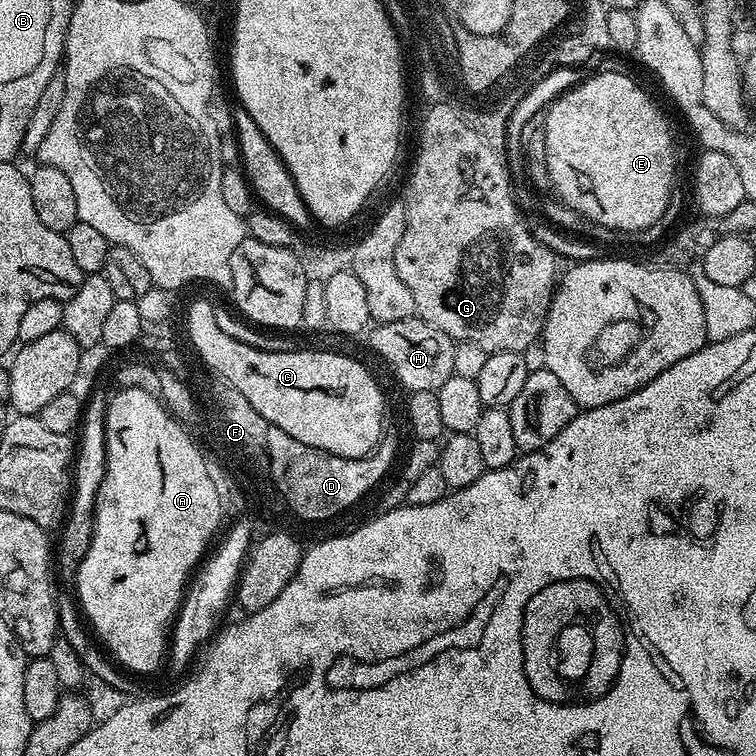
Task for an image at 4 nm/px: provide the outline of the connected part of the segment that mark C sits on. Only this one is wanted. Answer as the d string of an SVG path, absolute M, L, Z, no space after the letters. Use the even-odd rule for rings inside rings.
M192 304L188 308L188 325L186 332L191 334L193 338L200 344L200 353L209 360L220 372L224 372L224 377L232 380L232 385L242 390L242 394L246 397L247 402L265 419L265 421L278 430L286 430L286 434L290 434L290 438L298 438L298 442L306 442L306 446L314 446L323 452L329 452L335 456L342 458L354 458L361 460L363 456L371 455L373 449L378 445L380 437L385 435L384 428L384 396L380 393L380 388L376 385L376 380L359 364L356 360L351 360L348 354L338 351L317 351L299 350L293 352L263 352L262 349L255 349L254 346L248 346L245 342L236 341L234 338L226 334L225 331L218 328L218 323L212 318L212 304Z

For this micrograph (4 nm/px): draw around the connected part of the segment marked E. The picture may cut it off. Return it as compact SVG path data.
M597 71L596 76L589 80L581 82L577 88L572 88L568 93L560 94L552 100L547 109L545 118L545 162L549 170L551 187L556 187L555 194L558 200L567 208L572 208L578 215L592 221L595 224L601 224L602 227L608 227L619 234L633 234L646 227L652 227L663 216L667 204L671 200L671 194L674 187L672 179L676 176L676 156L672 153L672 132L668 129L668 124L664 121L662 113L656 109L656 104L631 80L628 72L624 73L606 73Z

